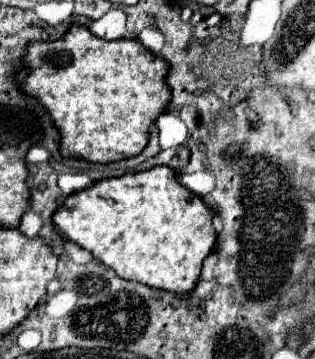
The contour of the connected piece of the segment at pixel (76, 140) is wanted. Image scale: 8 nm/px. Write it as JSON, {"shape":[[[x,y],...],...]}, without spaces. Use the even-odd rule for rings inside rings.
{"shape":[[[74,24],[70,32],[56,42],[32,42],[24,56],[24,68],[16,76],[22,90],[40,100],[40,104],[52,114],[54,124],[60,130],[60,152],[68,158],[82,158],[88,162],[118,162],[138,156],[150,138],[150,126],[166,112],[172,92],[166,84],[168,62],[152,54],[138,40],[114,40],[106,42],[94,36],[86,26]]]}

